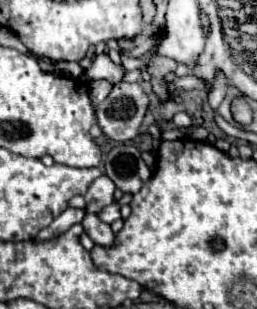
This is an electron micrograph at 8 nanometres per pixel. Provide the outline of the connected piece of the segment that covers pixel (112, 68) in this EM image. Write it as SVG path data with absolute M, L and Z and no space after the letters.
M106 54L98 56L94 60L94 64L92 64L92 68L86 70L86 82L90 82L90 80L102 80L104 78L104 80L116 84L116 82L122 80L122 76L124 76L124 68L116 66Z

